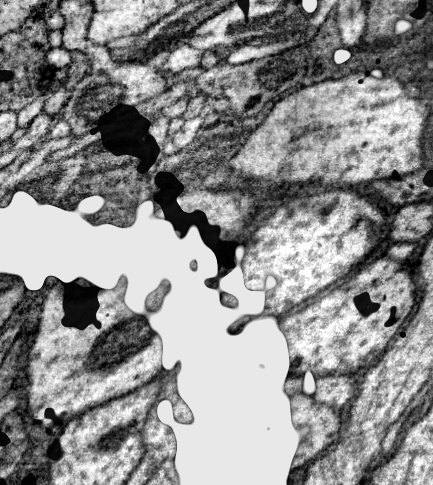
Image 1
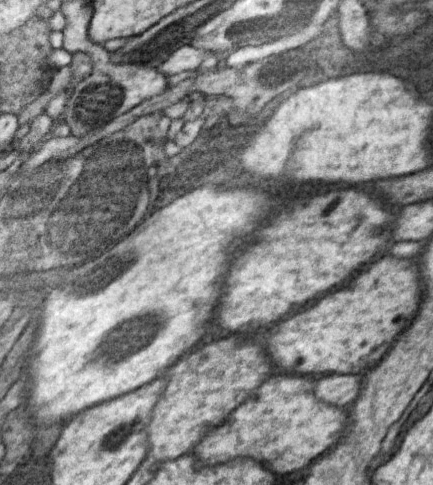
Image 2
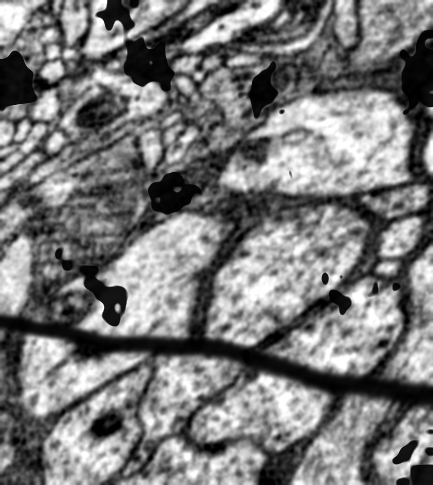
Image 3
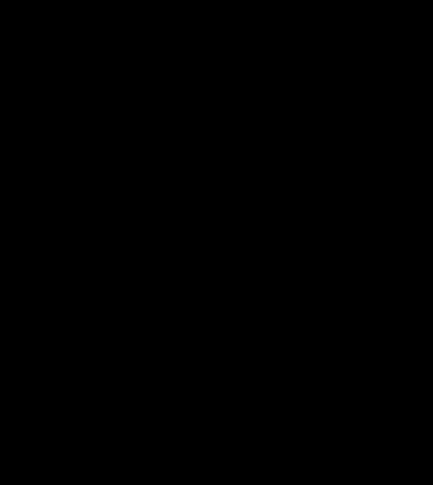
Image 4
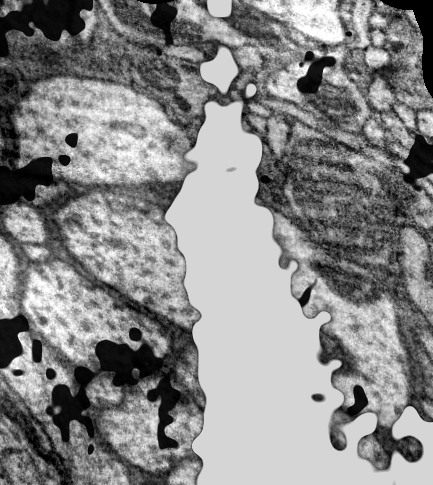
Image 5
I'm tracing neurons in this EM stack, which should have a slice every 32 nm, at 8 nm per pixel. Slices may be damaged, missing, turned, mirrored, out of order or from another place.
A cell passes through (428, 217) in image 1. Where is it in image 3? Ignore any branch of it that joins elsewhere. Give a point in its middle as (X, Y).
(400, 238)

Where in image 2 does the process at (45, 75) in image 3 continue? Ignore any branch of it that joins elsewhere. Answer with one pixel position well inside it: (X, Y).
(61, 58)

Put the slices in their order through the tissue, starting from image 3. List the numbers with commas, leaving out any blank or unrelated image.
3, 5, 1, 2

